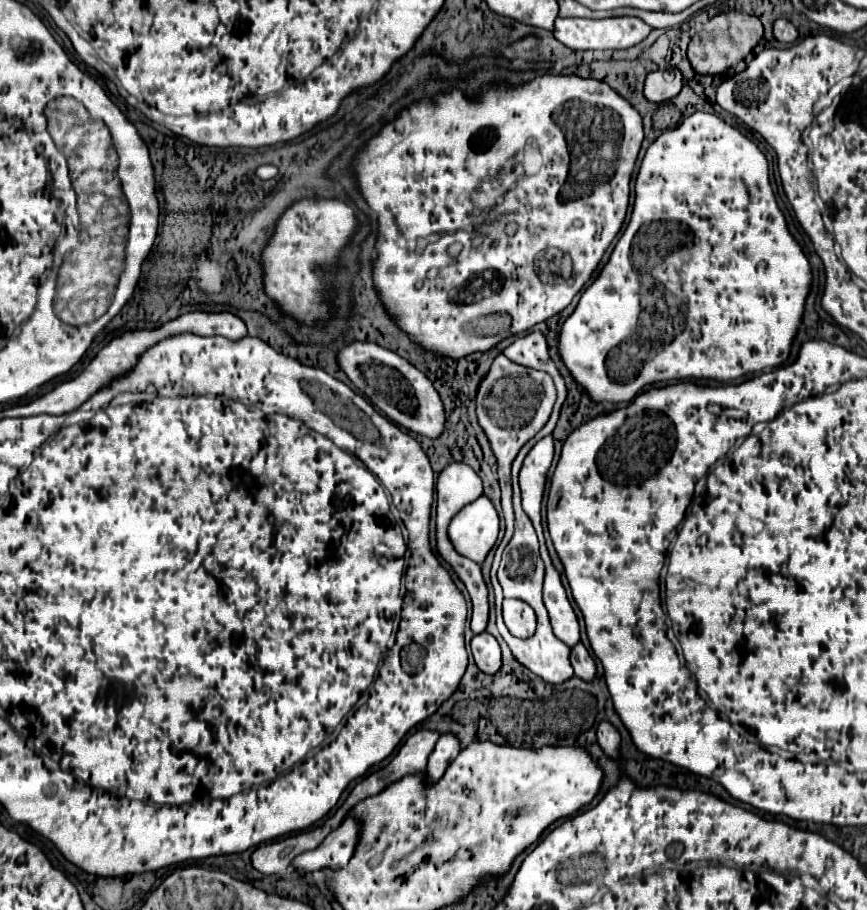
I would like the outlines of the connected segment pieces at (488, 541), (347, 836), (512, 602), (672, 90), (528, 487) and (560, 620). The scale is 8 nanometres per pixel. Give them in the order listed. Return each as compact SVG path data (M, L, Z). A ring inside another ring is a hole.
M479 496L467 504L467 508L461 508L461 512L453 516L447 534L459 554L481 564L499 534L499 516L491 500Z
M345 820L337 830L333 830L315 850L303 852L293 862L293 868L303 872L317 872L325 866L343 868L353 856L353 848L359 836L359 826L355 820Z
M515 598L503 600L503 618L509 632L517 638L529 638L535 632L535 612L529 604Z
M663 68L647 74L645 98L651 102L665 102L675 98L683 88L683 76L677 68Z
M545 436L531 448L531 452L527 454L523 468L519 472L523 510L531 518L537 534L543 534L543 530L541 530L541 500L543 500L547 470L551 468L551 462L553 462L553 438Z
M539 536L539 542L541 542L541 558L545 562L543 602L545 602L545 608L549 612L555 636L559 640L563 640L567 646L573 646L573 644L579 642L579 622L577 622L577 616L575 616L575 612L569 604L567 592L561 584L561 578L559 578L557 570L553 568L551 560L549 560L543 536Z

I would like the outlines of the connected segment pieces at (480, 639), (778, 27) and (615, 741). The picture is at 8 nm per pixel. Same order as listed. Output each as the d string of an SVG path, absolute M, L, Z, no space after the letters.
M489 632L471 638L471 652L481 672L497 674L497 670L501 668L501 648L499 642Z
M781 18L781 20L777 20L775 24L773 24L773 34L775 34L775 38L779 40L779 42L785 42L785 44L791 44L791 42L795 42L797 40L797 28L789 22L789 20L785 20L785 18Z
M603 720L603 722L597 726L597 740L599 740L601 748L605 750L605 754L609 754L611 758L619 758L617 748L619 748L621 736L619 736L617 728L615 728L611 722Z

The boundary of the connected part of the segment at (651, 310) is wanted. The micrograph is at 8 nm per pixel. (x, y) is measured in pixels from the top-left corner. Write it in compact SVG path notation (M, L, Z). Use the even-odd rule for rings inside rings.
M695 112L687 120L683 120L681 126L675 130L665 130L645 152L645 158L641 162L641 168L637 172L635 180L635 206L631 220L621 234L619 242L615 244L609 262L601 268L597 278L593 280L591 286L581 294L579 304L575 312L565 320L561 332L559 332L559 358L577 382L577 386L589 396L591 402L609 402L609 404L629 404L637 392L647 386L655 384L669 378L707 378L707 380L717 380L717 382L731 382L737 378L743 378L747 374L763 372L769 368L777 368L789 360L793 338L797 334L797 328L803 322L803 312L805 312L805 300L811 292L811 266L809 260L805 258L801 246L797 240L791 236L785 216L777 206L775 194L771 190L769 182L769 166L767 158L763 152L739 130L733 126L725 124L721 118L705 112ZM659 224L661 232L657 238L653 236L655 226Z

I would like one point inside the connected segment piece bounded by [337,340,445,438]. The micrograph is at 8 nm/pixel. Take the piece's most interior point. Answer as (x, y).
(396, 387)

